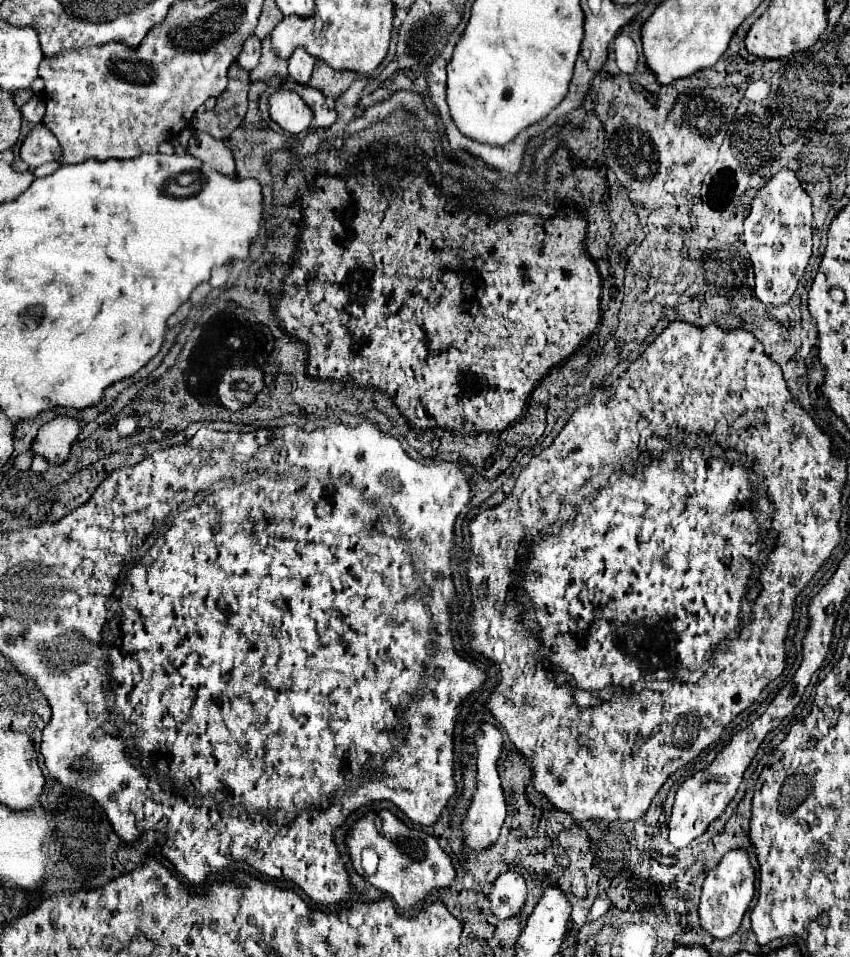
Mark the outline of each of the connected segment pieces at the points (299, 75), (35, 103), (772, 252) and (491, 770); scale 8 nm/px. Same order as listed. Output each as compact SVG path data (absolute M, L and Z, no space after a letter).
M297 48L287 62L289 62L289 76L299 84L307 84L315 66L315 58L309 56L303 48Z
M33 96L23 108L21 108L21 114L25 120L29 120L31 124L39 124L43 114L45 114L45 100L41 96Z
M791 170L777 172L755 196L743 236L755 268L755 294L763 304L787 304L797 290L811 258L811 212L811 198Z
M483 724L479 726L477 734L475 734L475 746L477 746L477 794L473 798L473 804L463 820L463 830L465 830L465 842L473 848L473 850L483 850L487 846L491 846L497 836L499 830L503 826L505 820L505 798L503 798L503 788L499 782L499 772L497 772L497 762L503 750L503 736L499 732L497 726L493 724Z

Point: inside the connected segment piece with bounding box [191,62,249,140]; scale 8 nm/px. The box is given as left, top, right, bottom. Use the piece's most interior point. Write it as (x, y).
(231, 106)

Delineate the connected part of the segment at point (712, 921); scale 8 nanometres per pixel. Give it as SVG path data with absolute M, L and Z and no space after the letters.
M745 850L727 852L703 882L701 904L699 904L701 926L715 938L733 936L753 900L753 894L755 894L755 870L751 866L749 854Z

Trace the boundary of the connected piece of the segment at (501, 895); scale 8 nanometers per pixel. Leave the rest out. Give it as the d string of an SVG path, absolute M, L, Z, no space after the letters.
M515 870L503 872L491 886L491 912L501 920L519 916L525 906L525 900L527 884L525 878Z

